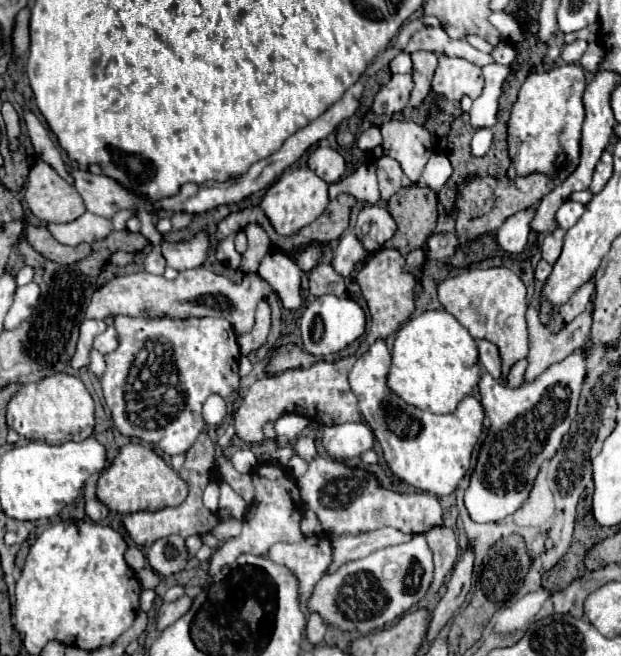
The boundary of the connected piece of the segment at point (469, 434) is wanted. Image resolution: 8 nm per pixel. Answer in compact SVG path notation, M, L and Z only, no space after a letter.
M378 339L368 347L368 351L356 359L348 381L358 397L360 411L366 423L374 429L376 439L382 447L382 457L386 459L392 473L406 481L408 485L432 493L436 497L450 495L460 479L470 469L472 451L484 429L484 409L478 397L468 395L458 403L458 409L448 415L436 415L422 411L414 405L404 403L386 385L386 373L390 367L390 353L384 339Z

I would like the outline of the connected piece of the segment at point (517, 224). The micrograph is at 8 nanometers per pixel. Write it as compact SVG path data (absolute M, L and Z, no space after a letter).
M536 207L530 209L522 209L516 215L512 215L498 231L496 231L496 239L498 243L508 251L508 253L522 253L526 243L528 243L528 235L530 235L530 223L536 215Z

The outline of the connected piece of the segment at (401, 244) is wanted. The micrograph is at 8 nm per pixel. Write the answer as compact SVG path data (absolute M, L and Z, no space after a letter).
M408 185L402 187L388 201L388 211L398 223L398 231L386 243L386 247L398 249L406 255L410 249L418 249L434 233L438 219L438 197L430 187Z

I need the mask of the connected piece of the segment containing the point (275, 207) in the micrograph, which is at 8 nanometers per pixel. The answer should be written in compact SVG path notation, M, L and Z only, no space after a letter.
M308 167L288 169L264 195L262 209L280 235L292 235L318 219L328 205L328 183Z

